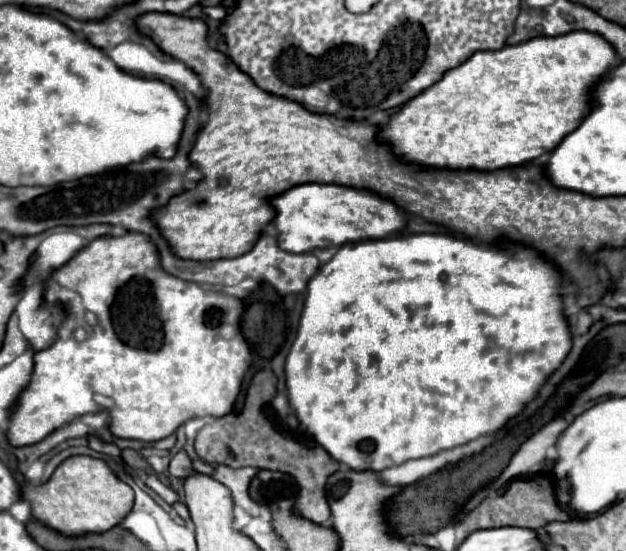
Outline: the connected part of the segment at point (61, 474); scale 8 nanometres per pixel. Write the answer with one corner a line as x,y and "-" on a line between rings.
71,456
57,466
53,476
39,486
23,482
21,496
31,502
33,516
49,522
61,534
85,534
111,530
121,524
133,508
133,488
119,480
105,460
93,456

